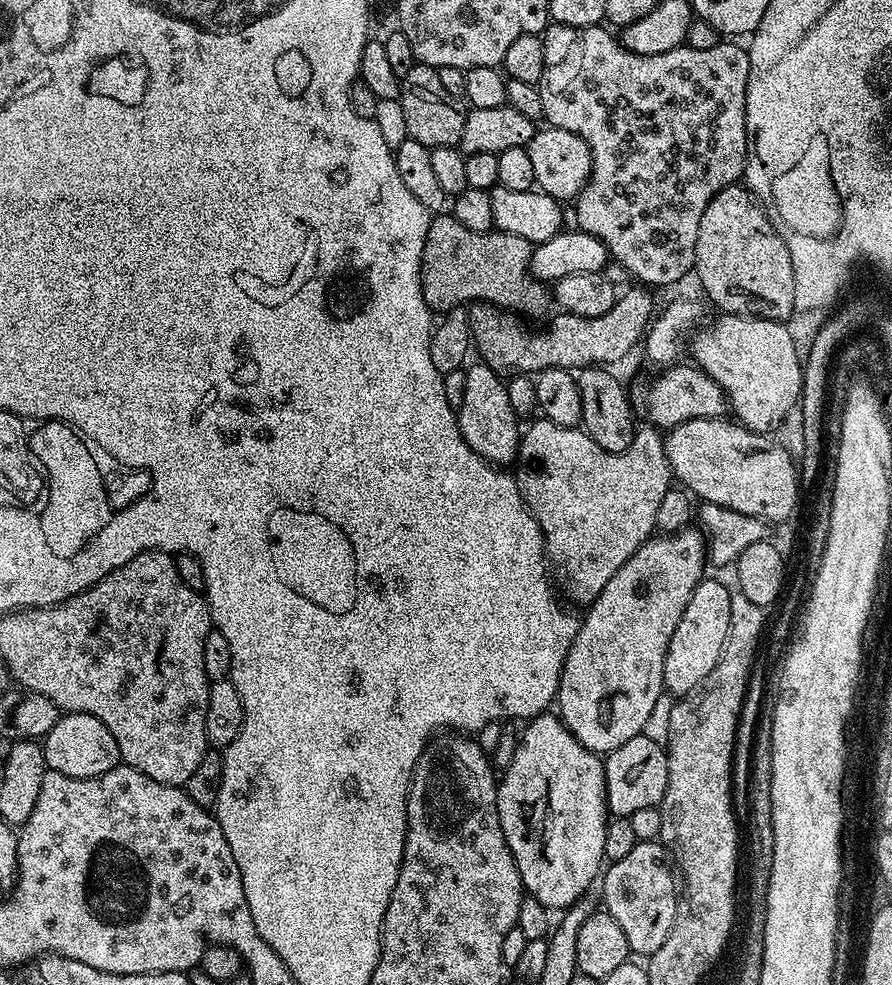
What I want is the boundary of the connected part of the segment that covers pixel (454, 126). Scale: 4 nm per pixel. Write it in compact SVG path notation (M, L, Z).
M417 63L400 81L399 102L402 106L402 114L406 118L406 130L408 139L422 142L422 146L427 148L455 148L459 145L464 129L465 109L460 109L461 101L442 86L442 81L438 79L436 69L428 64Z

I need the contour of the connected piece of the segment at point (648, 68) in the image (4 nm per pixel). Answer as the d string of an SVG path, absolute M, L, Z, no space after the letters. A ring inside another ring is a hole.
M549 23L543 33L546 50L546 66L542 70L542 78L538 85L542 94L543 119L553 128L570 130L570 134L578 134L586 146L590 146L592 155L592 173L584 189L574 201L576 220L579 231L596 236L607 246L613 261L616 260L632 276L637 276L639 283L653 289L664 288L667 284L676 284L684 275L691 273L696 267L696 243L698 242L698 226L702 222L702 213L710 206L710 198L718 194L726 186L737 183L743 177L744 166L748 163L748 127L746 126L746 86L750 78L750 62L747 51L739 48L736 42L721 42L710 50L694 50L681 46L674 50L666 50L666 54L634 54L624 49L615 35L607 32L604 26L591 28L571 28L565 24Z

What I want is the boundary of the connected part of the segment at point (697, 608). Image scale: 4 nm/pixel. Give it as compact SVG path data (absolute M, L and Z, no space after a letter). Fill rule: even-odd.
M705 578L694 590L690 602L686 602L686 610L682 610L682 618L678 618L678 627L674 629L674 638L670 638L664 663L664 687L673 697L687 696L696 691L710 670L714 670L730 630L732 597L733 593L728 592L722 581Z

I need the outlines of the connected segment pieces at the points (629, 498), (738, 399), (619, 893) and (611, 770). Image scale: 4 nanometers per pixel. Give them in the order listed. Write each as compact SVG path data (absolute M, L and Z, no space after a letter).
M543 418L532 422L529 428L527 425L523 429L520 451L516 453L516 483L542 530L544 550L554 569L555 579L564 583L563 595L568 595L573 605L587 606L595 602L606 582L610 582L610 578L614 578L614 574L622 570L625 562L657 531L658 506L674 484L672 467L664 449L664 436L655 427L644 426L637 431L626 450L607 452L588 436L583 427L558 426Z
M724 314L719 318L721 320L714 321L709 328L706 328L702 332L698 333L693 344L691 341L690 352L691 348L693 352L693 358L691 357L691 359L694 361L695 367L701 368L701 370L703 370L707 376L714 378L714 382L718 382L718 386L722 386L722 390L726 394L731 411L733 413L736 411L735 419L739 421L739 423L743 424L745 428L750 429L752 432L763 432L765 434L771 433L773 431L771 428L778 427L779 424L791 414L791 412L793 415L794 409L800 403L800 387L802 387L804 384L802 356L796 352L794 341L790 336L788 325L787 323L778 320L763 320L757 316L734 316L731 314Z
M656 840L639 841L634 846L634 850L630 850L630 854L626 854L626 858L611 861L603 869L602 884L603 880L603 911L608 912L610 918L614 918L614 922L618 922L618 926L622 926L622 934L626 934L629 953L636 955L637 952L638 955L644 956L640 958L651 958L658 950L658 946L662 946L666 942L666 938L674 926L678 903L678 880L670 867L670 857L664 845Z
M645 734L622 742L618 750L607 753L604 762L604 789L609 813L616 818L633 816L637 810L657 807L664 801L668 785L668 753L665 745Z

